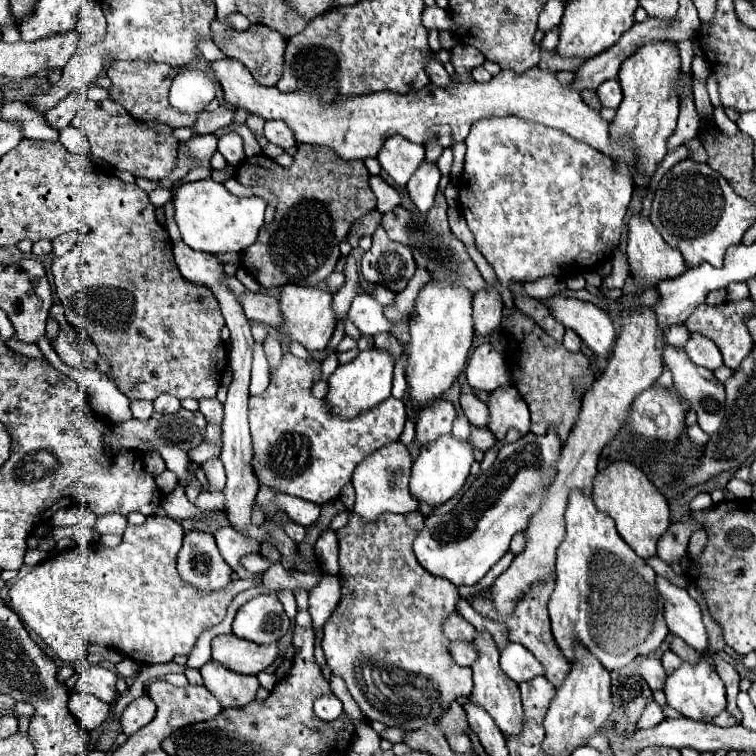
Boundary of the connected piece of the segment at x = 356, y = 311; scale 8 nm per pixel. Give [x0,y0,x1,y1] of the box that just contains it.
[348,294,390,336]

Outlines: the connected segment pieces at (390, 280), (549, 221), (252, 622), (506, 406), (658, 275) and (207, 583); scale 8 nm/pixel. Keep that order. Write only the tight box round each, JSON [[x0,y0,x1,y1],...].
[[360,226,416,292],[460,116,634,286],[232,594,290,644],[486,384,530,442],[626,216,686,288],[178,530,232,594]]

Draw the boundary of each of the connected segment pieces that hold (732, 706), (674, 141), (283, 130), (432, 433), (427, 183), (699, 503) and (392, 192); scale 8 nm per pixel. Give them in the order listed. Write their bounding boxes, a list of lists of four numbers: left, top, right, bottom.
[[714,654,742,720],[668,94,701,150],[264,120,296,150],[416,400,456,446],[406,160,440,214],[690,493,714,511],[370,176,402,214]]

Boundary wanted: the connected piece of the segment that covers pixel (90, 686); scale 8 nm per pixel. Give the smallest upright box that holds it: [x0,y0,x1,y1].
[76,666,118,702]

